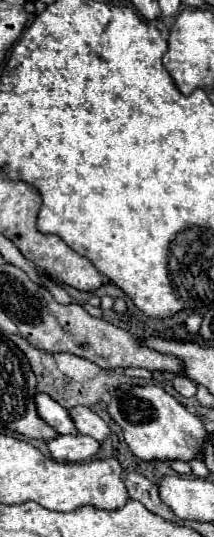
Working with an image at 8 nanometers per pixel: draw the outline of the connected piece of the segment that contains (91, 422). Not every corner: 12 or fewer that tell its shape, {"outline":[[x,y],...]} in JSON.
{"outline":[[87,406],[69,412],[81,434],[103,442],[111,434],[107,422]]}

